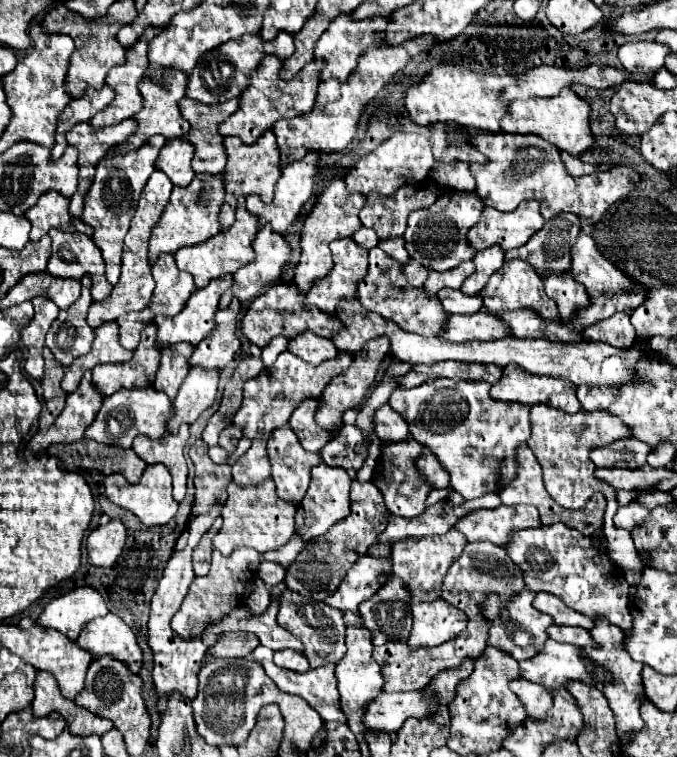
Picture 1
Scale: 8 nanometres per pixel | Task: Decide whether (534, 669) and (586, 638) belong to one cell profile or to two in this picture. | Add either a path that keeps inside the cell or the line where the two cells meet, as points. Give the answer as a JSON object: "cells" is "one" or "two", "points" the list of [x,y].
{"cells":"two","points":[[549,638],[554,639],[554,641],[558,641],[558,643],[569,643],[570,645],[577,645],[578,647],[585,648]]}

